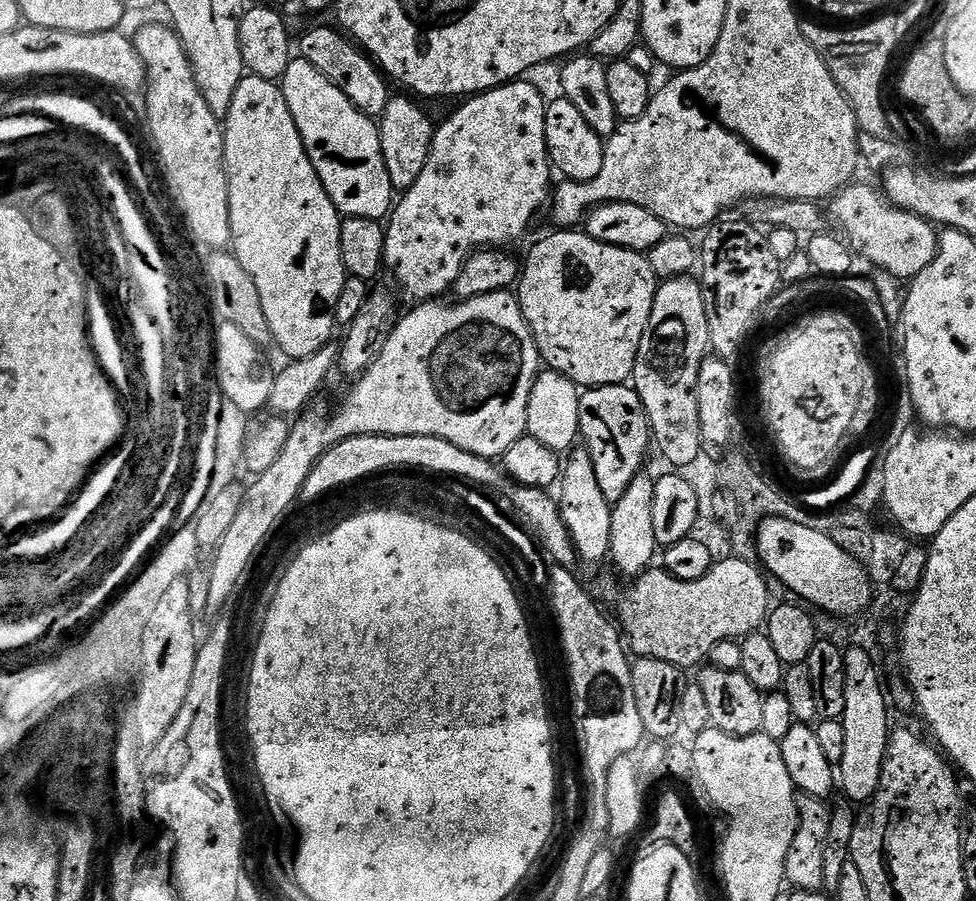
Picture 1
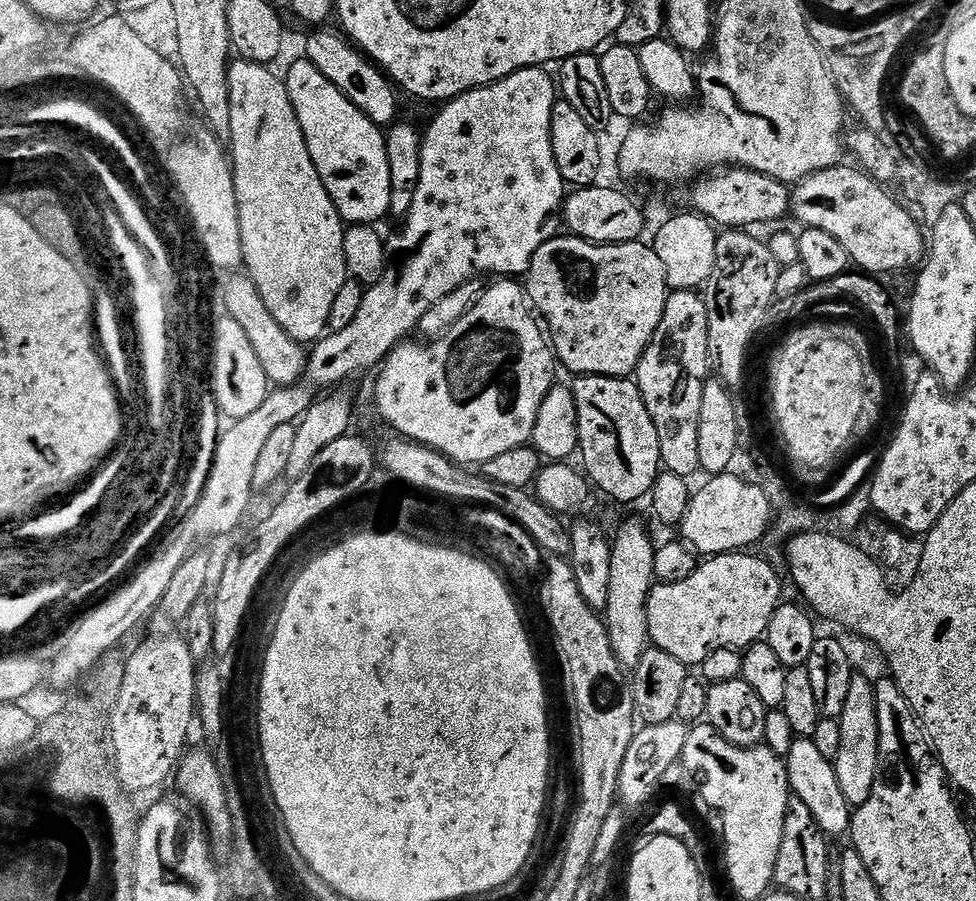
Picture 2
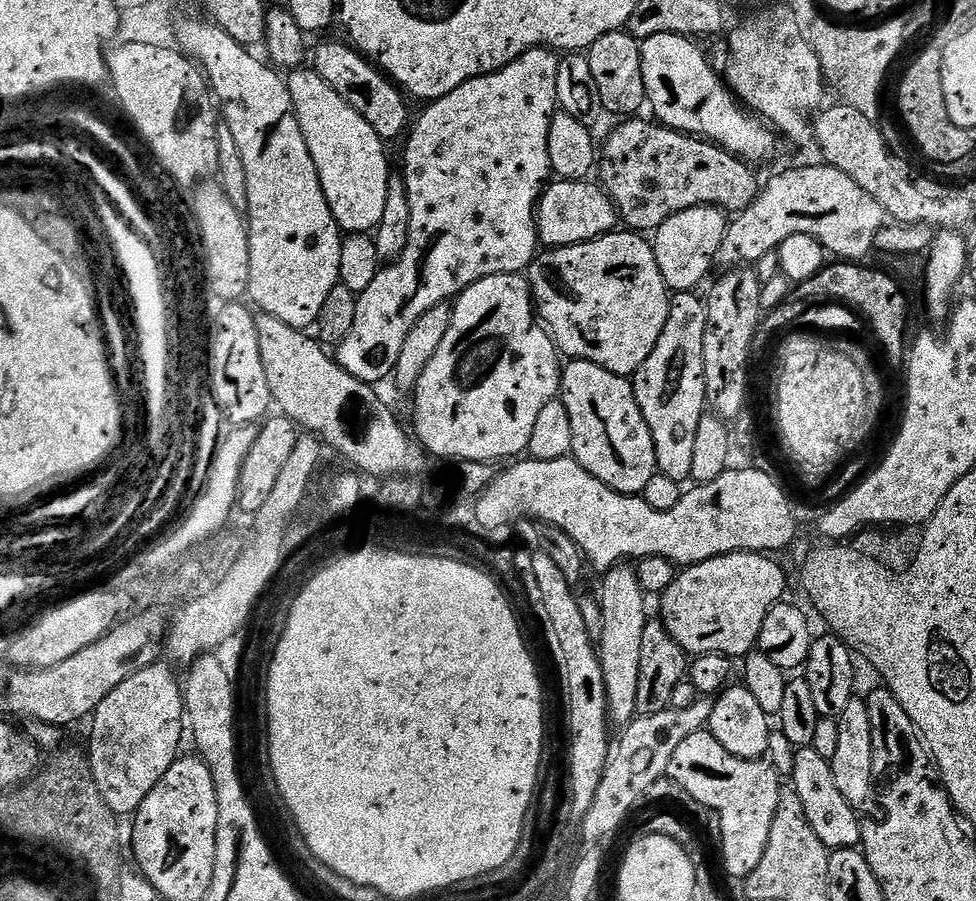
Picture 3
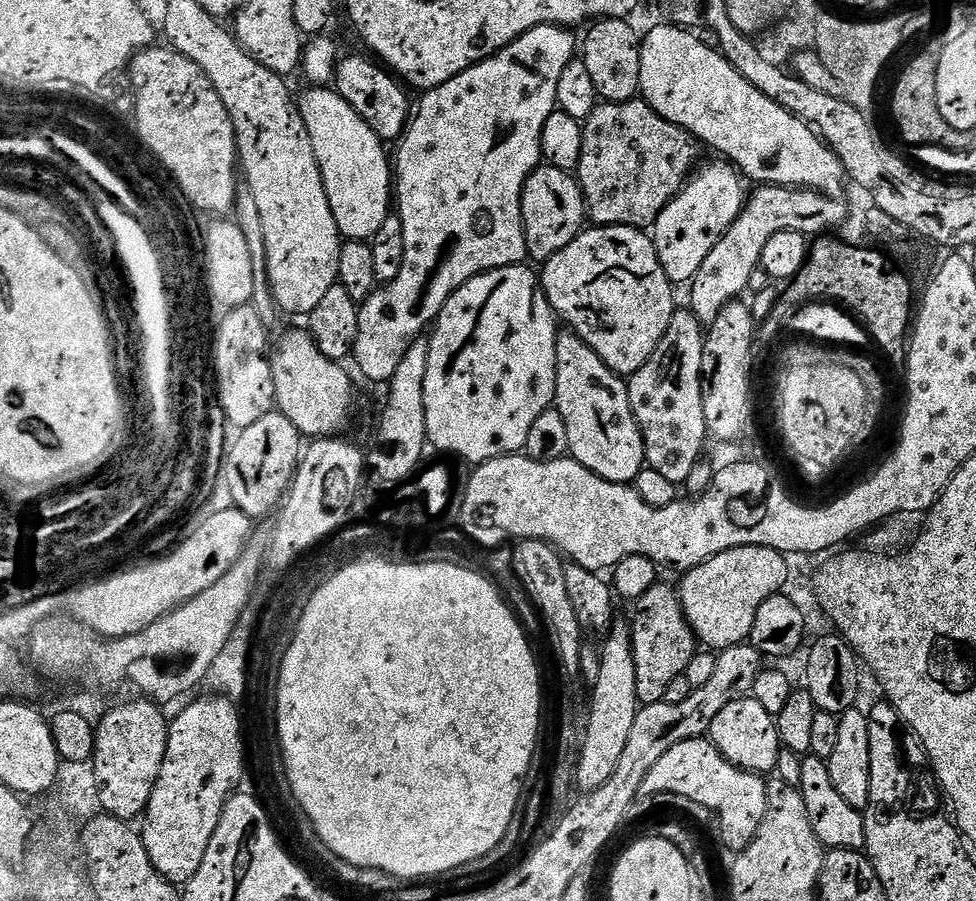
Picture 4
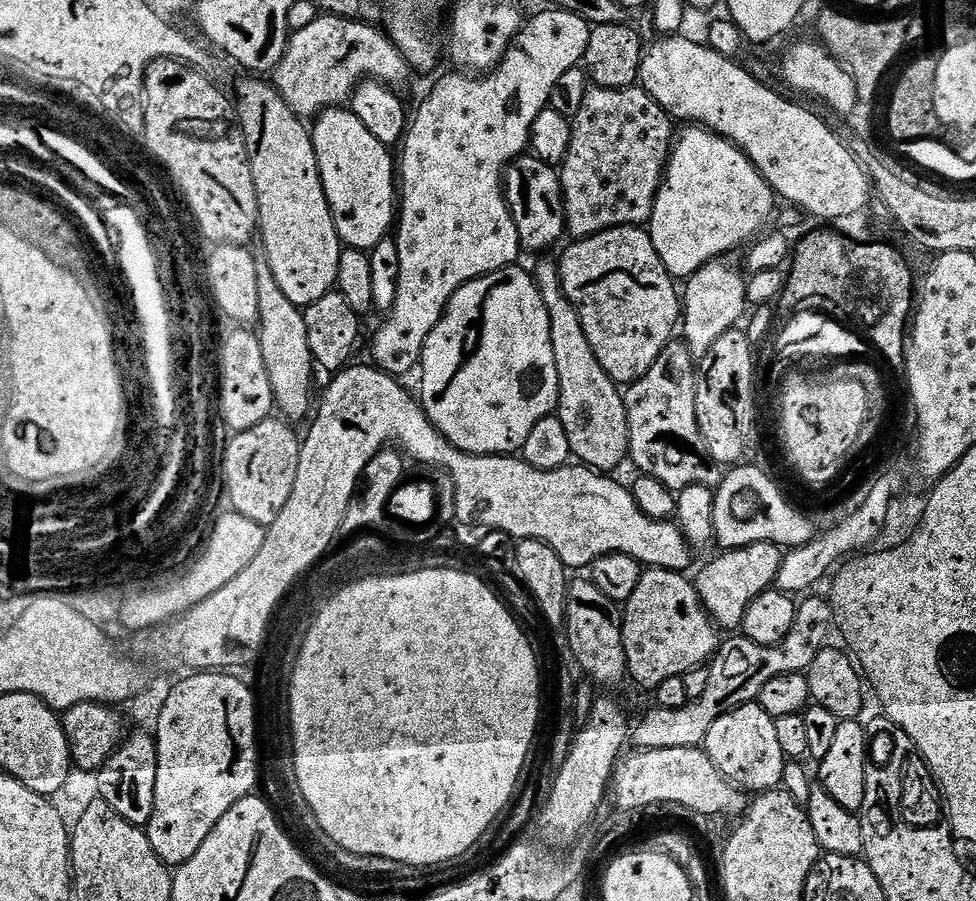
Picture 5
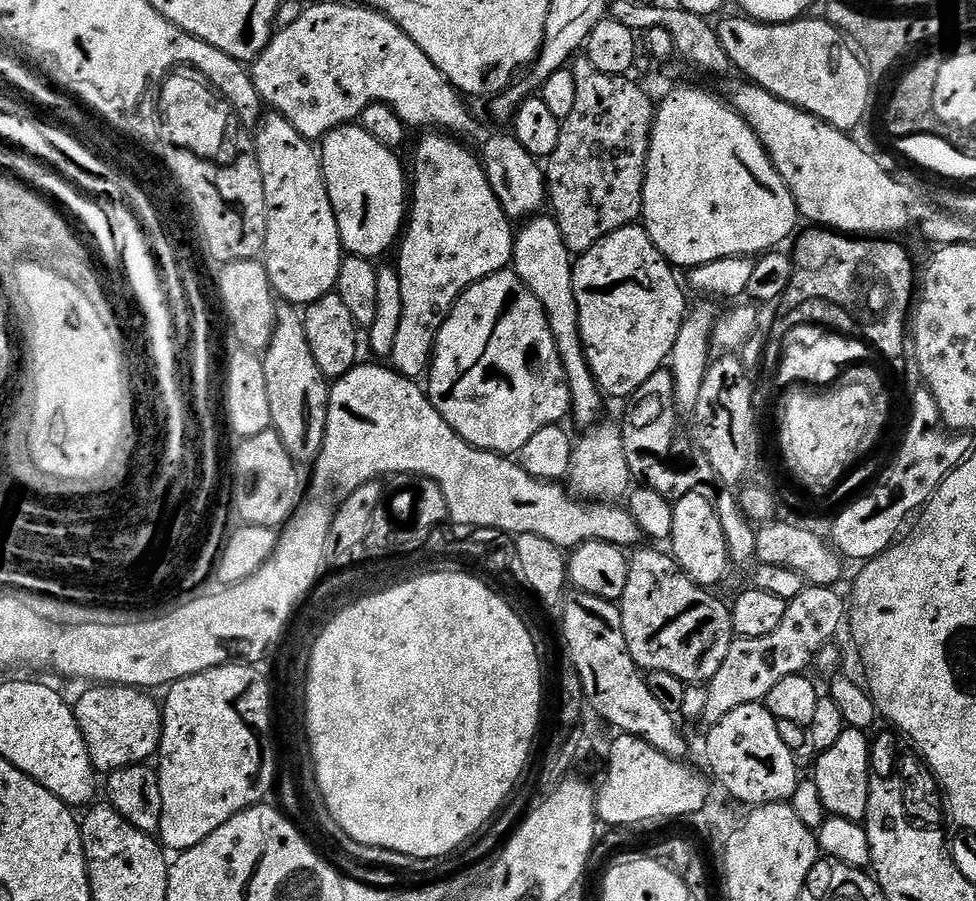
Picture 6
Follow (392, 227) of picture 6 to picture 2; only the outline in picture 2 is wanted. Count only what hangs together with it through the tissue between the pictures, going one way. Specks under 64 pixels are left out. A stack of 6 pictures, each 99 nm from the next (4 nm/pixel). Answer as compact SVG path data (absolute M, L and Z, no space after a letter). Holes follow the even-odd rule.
M300 58L289 66L286 83L294 114L298 114L298 126L302 126L306 150L310 150L314 170L318 170L318 178L322 178L322 186L326 186L326 194L330 194L340 219L349 225L375 225L376 220L387 217L390 213L390 162L386 158L385 133L381 125L358 110L358 106L354 106L354 102L350 102L334 82L330 82L330 78L326 78L322 70L306 58Z

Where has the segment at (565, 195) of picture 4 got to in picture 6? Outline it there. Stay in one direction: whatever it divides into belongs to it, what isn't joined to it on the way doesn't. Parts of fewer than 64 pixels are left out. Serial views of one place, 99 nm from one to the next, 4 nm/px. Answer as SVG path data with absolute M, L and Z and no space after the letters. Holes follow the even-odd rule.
M515 135L508 136L492 136L485 142L481 148L478 148L480 163L484 166L484 173L490 182L490 186L494 190L494 194L498 198L498 202L502 206L502 210L507 214L508 219L513 222L524 222L529 218L537 215L541 211L540 208L545 207L548 200L548 182L546 172L543 167L538 165L537 157L531 154L516 141Z

